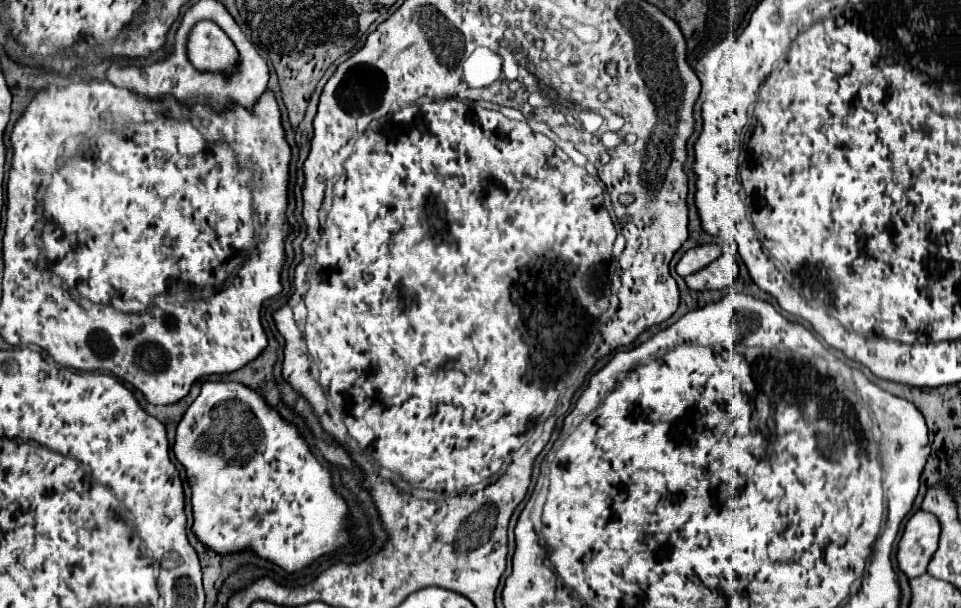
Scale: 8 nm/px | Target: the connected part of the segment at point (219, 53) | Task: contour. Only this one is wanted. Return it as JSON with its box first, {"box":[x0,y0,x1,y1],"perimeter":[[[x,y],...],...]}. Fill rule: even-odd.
{"box":[188,21,238,75],"perimeter":[[[200,21],[188,37],[188,57],[198,71],[224,71],[224,75],[236,71],[238,51],[228,35],[212,21]]]}

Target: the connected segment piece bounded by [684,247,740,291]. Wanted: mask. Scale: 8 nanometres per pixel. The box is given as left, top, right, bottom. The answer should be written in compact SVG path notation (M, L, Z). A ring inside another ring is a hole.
M724 247L724 253L712 261L708 267L684 277L686 285L692 291L716 291L716 289L724 289L728 285L734 283L734 279L738 277L738 261L736 255Z

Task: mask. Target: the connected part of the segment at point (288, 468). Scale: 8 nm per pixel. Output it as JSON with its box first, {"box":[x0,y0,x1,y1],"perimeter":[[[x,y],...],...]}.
{"box":[174,381,348,573],"perimeter":[[[204,381],[202,383],[202,391],[196,397],[196,401],[188,407],[188,411],[184,413],[178,431],[176,431],[176,445],[174,445],[174,455],[176,459],[184,465],[186,469],[186,477],[192,489],[192,509],[194,509],[194,527],[192,531],[196,533],[196,537],[210,549],[218,551],[218,553],[230,553],[230,551],[240,551],[240,549],[254,549],[262,559],[274,561],[276,565],[280,565],[284,571],[294,573],[298,569],[304,569],[306,565],[310,565],[314,559],[318,559],[324,553],[330,553],[342,545],[348,543],[348,533],[346,533],[346,513],[348,507],[344,503],[344,499],[340,495],[334,493],[332,489],[332,479],[328,469],[324,469],[314,455],[310,453],[308,445],[304,439],[300,439],[298,429],[286,421],[282,421],[282,417],[264,403],[264,399],[252,391],[250,387],[246,387],[241,383],[230,381]]]}

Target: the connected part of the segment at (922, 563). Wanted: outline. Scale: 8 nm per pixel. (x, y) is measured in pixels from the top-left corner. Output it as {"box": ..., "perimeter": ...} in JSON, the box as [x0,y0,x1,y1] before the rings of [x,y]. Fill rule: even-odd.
{"box":[896,511,940,577],"perimeter":[[[916,511],[898,541],[896,561],[898,569],[906,577],[918,577],[926,573],[926,565],[932,559],[932,555],[938,549],[938,537],[940,537],[940,525],[934,515]]]}

